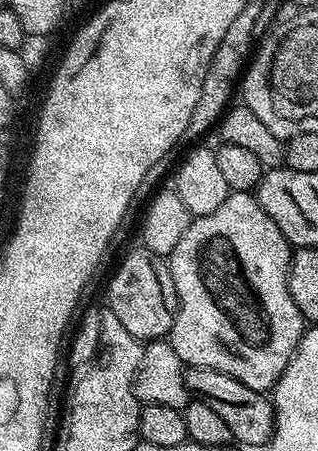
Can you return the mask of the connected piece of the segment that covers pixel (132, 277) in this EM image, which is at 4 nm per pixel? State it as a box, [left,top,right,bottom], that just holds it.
[107,246,177,342]

